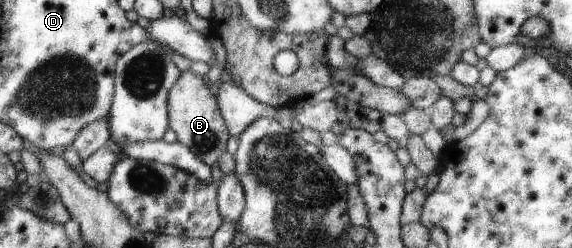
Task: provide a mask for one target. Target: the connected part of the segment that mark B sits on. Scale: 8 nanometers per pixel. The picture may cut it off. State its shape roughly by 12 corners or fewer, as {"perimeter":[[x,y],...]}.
{"perimeter":[[185,71],[169,90],[169,128],[211,168],[229,127],[214,94]]}

